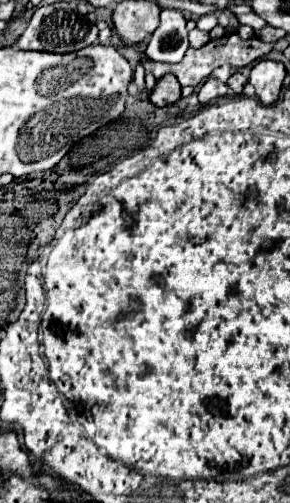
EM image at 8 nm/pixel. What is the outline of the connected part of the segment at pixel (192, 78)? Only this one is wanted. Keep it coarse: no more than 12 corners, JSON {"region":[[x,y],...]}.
{"region":[[238,32],[188,48],[178,64],[144,58],[158,80],[174,74],[182,86],[200,86],[214,68],[242,68],[270,54],[274,44]]}

